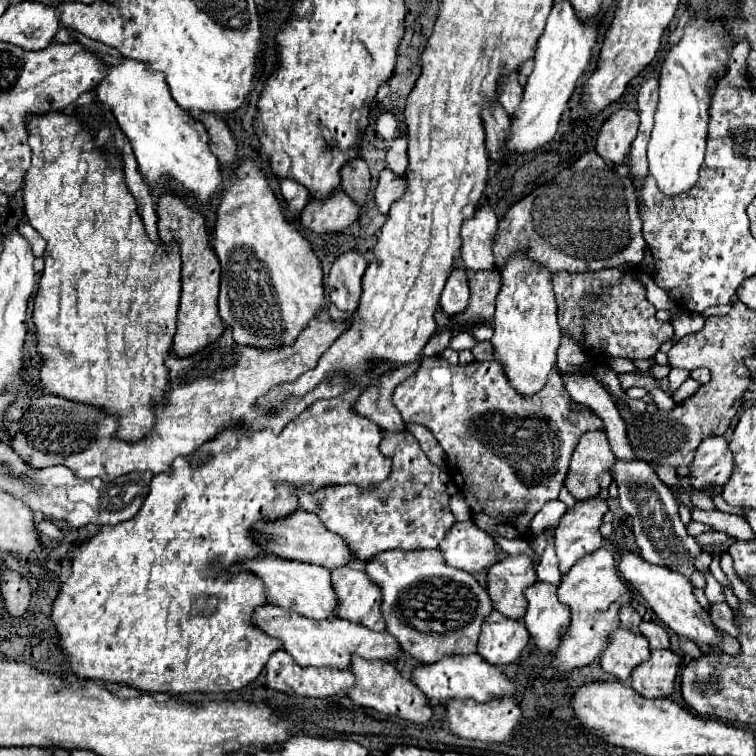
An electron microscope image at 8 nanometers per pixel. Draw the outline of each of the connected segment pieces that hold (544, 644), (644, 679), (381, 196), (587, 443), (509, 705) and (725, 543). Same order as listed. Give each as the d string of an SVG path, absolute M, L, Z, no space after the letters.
M537 581L525 589L529 601L523 623L541 653L553 653L559 647L569 623L571 609L557 599L557 585Z
M671 649L651 651L651 657L635 667L631 675L631 687L647 699L669 697L673 693L679 667L681 657Z
M383 169L379 173L379 185L377 189L373 191L373 201L377 205L377 209L387 215L389 209L391 209L391 203L401 199L407 191L407 179L405 177L399 177L395 175L391 169Z
M589 431L587 435L583 435L583 439L579 439L575 453L571 457L571 467L569 467L569 475L565 479L565 487L571 491L571 495L575 499L589 499L589 497L597 497L603 495L607 491L607 487L613 481L613 465L617 463L615 453L611 451L609 439L603 431Z
M453 699L453 701L447 701L445 707L447 707L447 719L451 725L451 731L457 737L483 741L483 743L507 743L513 737L513 731L523 715L521 707L511 699L497 699L487 703L477 703L473 699L465 699L465 701Z
M707 531L707 533L701 533L697 537L697 541L703 543L703 549L707 549L707 551L723 551L731 545L733 539L721 531Z

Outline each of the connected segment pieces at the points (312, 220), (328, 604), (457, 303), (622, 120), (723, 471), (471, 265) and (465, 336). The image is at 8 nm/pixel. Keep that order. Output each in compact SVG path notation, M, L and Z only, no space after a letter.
M337 191L329 199L311 201L301 213L301 225L317 235L339 233L357 221L359 207L345 193Z
M277 555L253 559L249 563L243 563L243 567L247 567L249 571L253 571L255 575L259 575L265 581L267 597L271 599L271 603L277 603L283 609L289 609L293 613L299 613L299 615L315 619L315 621L325 621L325 619L337 617L339 597L335 595L329 569L325 569L321 565L289 561L289 559L283 559Z
M453 269L441 293L441 309L447 317L455 317L467 309L467 303L469 303L467 273L463 269Z
M619 109L615 111L601 127L599 137L595 141L595 151L607 161L607 163L623 163L627 159L627 151L631 149L631 143L637 135L639 117L631 109Z
M713 435L703 439L703 443L697 447L689 481L695 489L713 487L705 491L715 495L715 493L721 493L721 487L723 483L727 483L731 471L733 471L733 455L727 439Z
M489 205L477 209L477 213L463 221L461 227L461 257L469 271L495 271L493 241L497 233L497 217Z
M461 331L453 336L453 339L450 341L447 347L455 349L456 351L460 350L471 350L477 341L474 339L470 331Z

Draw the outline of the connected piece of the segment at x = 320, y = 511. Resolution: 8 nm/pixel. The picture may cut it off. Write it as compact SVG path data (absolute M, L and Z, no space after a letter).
M385 433L381 453L393 459L393 471L383 483L371 489L335 485L313 495L299 493L303 511L319 515L329 531L341 535L349 543L357 559L369 559L391 549L437 549L443 535L447 535L449 527L457 521L449 509L449 493L439 479L439 467L427 459L413 435Z

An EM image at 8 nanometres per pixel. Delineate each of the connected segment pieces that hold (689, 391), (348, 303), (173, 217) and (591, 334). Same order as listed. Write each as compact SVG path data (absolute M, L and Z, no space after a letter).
M687 377L687 379L685 379L685 383L683 383L683 385L677 389L677 393L673 395L673 399L675 399L677 403L681 403L683 399L691 397L691 395L693 395L693 393L699 389L699 385L701 385L699 381L695 381L693 377Z
M349 251L341 255L329 273L329 297L337 309L353 313L357 309L357 301L361 297L361 277L367 269L367 261L361 253Z
M171 193L161 195L157 205L159 217L159 237L165 247L179 245L181 253L181 299L179 299L179 313L177 313L177 333L173 337L173 353L177 357L191 357L205 349L207 345L215 343L223 331L225 323L217 313L217 295L219 295L219 259L209 245L205 219L191 207L187 207L181 199L173 197Z
M625 265L595 273L553 275L559 327L579 341L591 363L601 363L607 357L647 359L659 351L663 341L673 337L671 323L655 317L655 307L645 299L645 289L637 281L637 273L627 273L627 269Z

